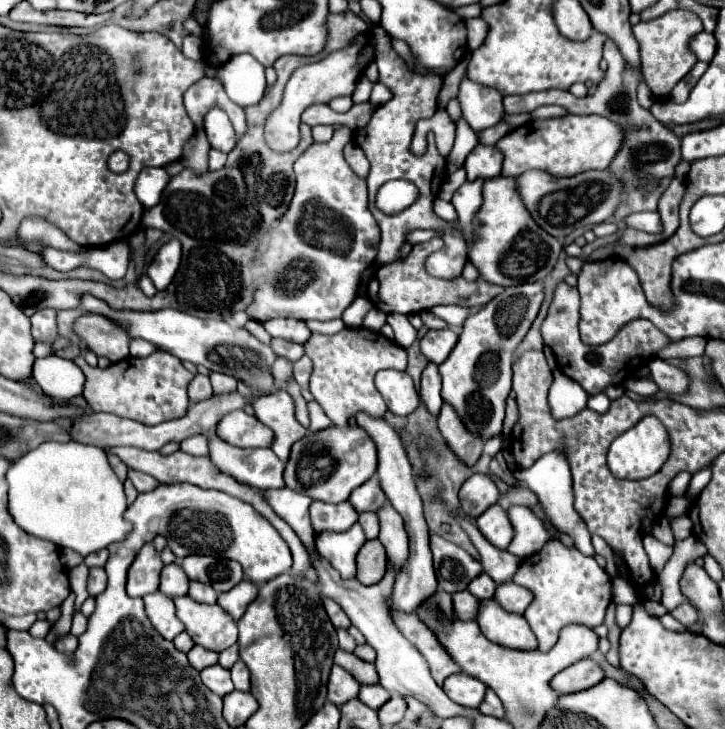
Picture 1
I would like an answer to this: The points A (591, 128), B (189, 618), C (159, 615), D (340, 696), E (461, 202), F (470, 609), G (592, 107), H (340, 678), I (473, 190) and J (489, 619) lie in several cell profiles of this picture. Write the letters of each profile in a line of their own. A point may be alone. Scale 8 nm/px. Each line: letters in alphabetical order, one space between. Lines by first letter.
A
B
C
D H
E I
F
G
J

